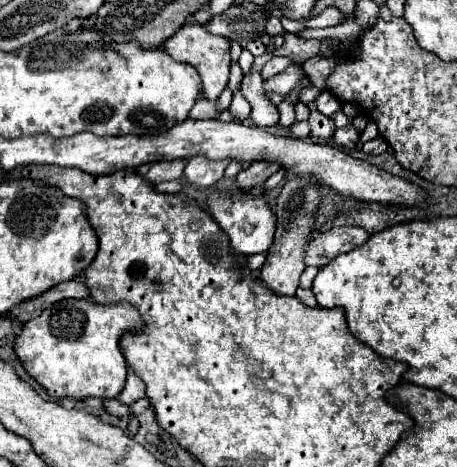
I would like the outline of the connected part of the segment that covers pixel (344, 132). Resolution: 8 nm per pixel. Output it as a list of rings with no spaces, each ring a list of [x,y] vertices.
[[[348,125],[346,129],[336,129],[336,133],[332,135],[330,141],[336,143],[336,145],[340,145],[340,147],[352,149],[358,143],[358,131],[352,125]]]

